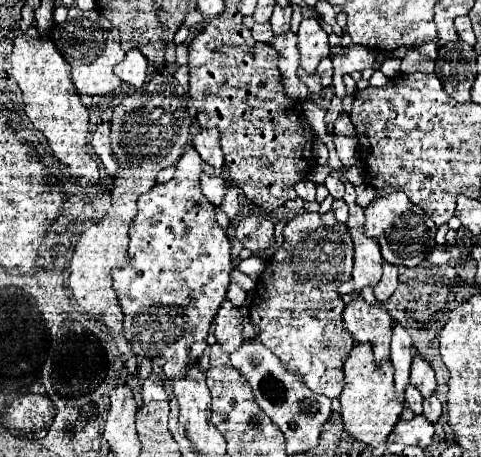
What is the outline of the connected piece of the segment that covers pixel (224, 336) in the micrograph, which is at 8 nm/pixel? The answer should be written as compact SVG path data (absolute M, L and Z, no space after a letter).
M228 299L222 303L222 307L216 313L214 335L226 353L236 351L244 341L242 339L242 313Z

